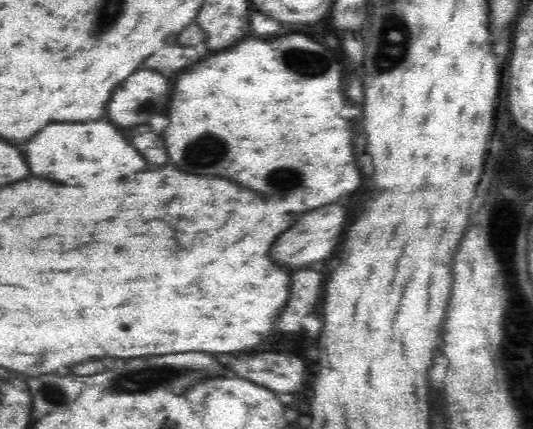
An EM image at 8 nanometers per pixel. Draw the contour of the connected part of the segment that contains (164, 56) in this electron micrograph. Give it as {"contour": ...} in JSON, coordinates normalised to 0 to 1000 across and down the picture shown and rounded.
{"contour":[[[330,100],[330,107],[315,103],[311,112],[296,117],[281,135],[274,135],[270,154],[274,154],[274,161],[315,172],[319,163],[326,168],[326,163],[353,159],[356,149],[364,149],[371,140],[375,140],[375,126],[371,126],[370,112]]]}

